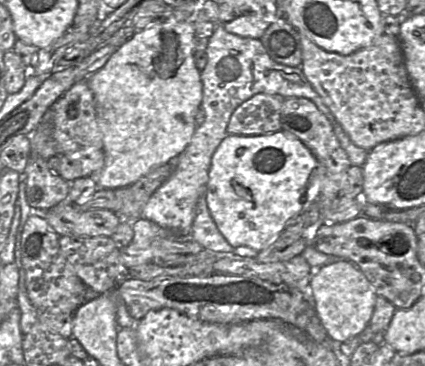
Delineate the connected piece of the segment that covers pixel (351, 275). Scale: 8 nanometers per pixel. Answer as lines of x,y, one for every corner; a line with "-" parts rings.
340,260
314,271
310,281
313,308
331,340
342,343
358,336
368,325
377,295
353,263

